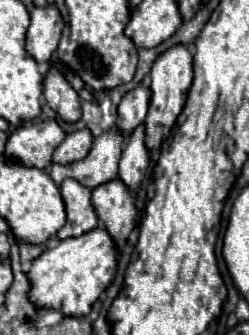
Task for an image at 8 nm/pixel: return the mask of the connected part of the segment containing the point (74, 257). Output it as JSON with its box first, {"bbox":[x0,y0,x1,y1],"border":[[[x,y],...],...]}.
{"bbox":[27,228,117,318],"border":[[[95,228],[79,238],[67,238],[55,248],[43,250],[27,272],[29,278],[29,300],[37,308],[51,308],[61,312],[65,318],[83,318],[91,312],[93,302],[101,292],[113,282],[117,270],[117,250],[105,232],[105,228]]]}

